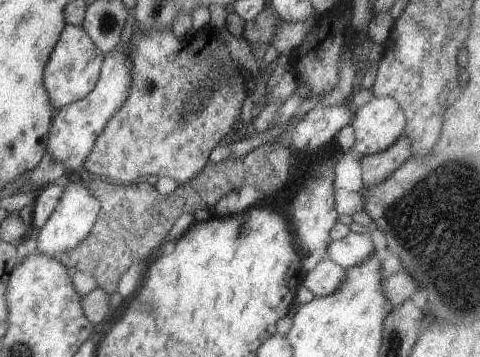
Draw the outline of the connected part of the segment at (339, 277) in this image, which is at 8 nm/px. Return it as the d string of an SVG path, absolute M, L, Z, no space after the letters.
M325 257L313 270L306 273L302 285L315 296L323 297L337 291L337 287L343 285L343 279L347 279L345 275L343 267L339 267L329 257Z

